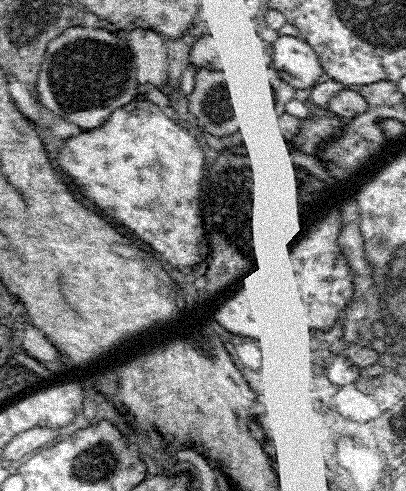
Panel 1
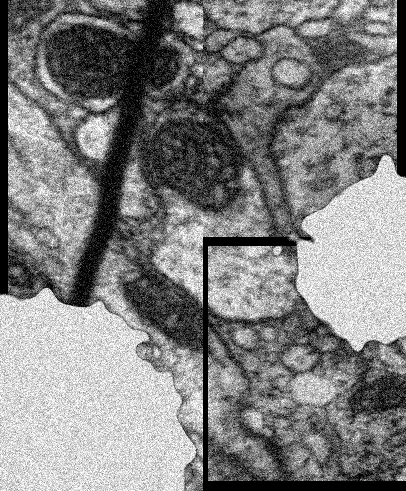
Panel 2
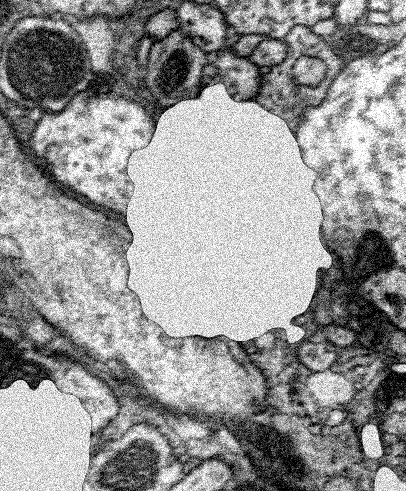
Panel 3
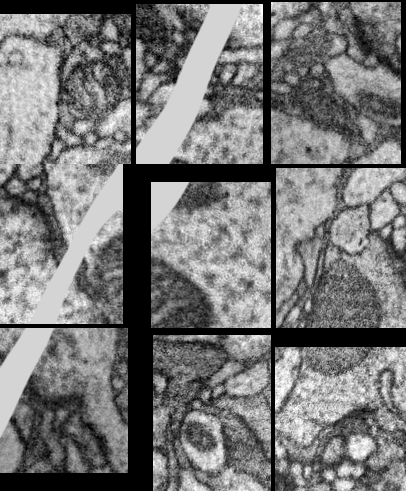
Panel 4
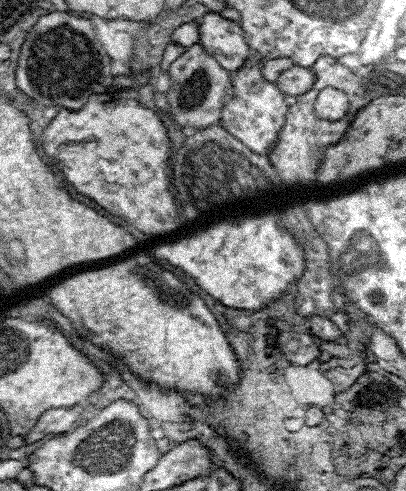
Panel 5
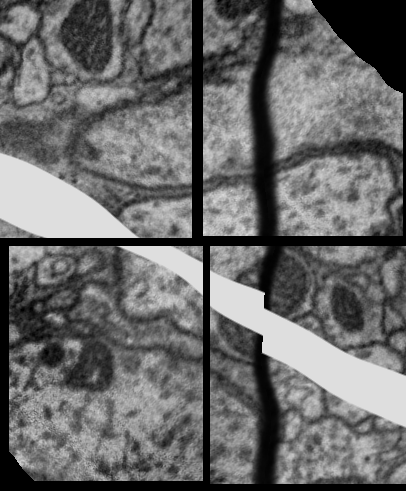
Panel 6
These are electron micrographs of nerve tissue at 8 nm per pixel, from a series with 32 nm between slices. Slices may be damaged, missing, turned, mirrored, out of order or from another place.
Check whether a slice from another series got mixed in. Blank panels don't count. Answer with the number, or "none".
4

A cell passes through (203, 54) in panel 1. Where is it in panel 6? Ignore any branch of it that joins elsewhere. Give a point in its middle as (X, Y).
(397, 341)

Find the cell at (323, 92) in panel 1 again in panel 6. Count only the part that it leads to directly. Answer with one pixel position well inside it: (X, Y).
(292, 422)

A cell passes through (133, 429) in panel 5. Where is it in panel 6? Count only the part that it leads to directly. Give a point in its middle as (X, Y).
(80, 12)

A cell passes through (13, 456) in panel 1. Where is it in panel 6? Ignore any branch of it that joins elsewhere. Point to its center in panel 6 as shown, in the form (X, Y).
(136, 15)

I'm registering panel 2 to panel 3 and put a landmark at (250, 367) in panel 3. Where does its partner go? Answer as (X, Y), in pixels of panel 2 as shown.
(226, 361)

